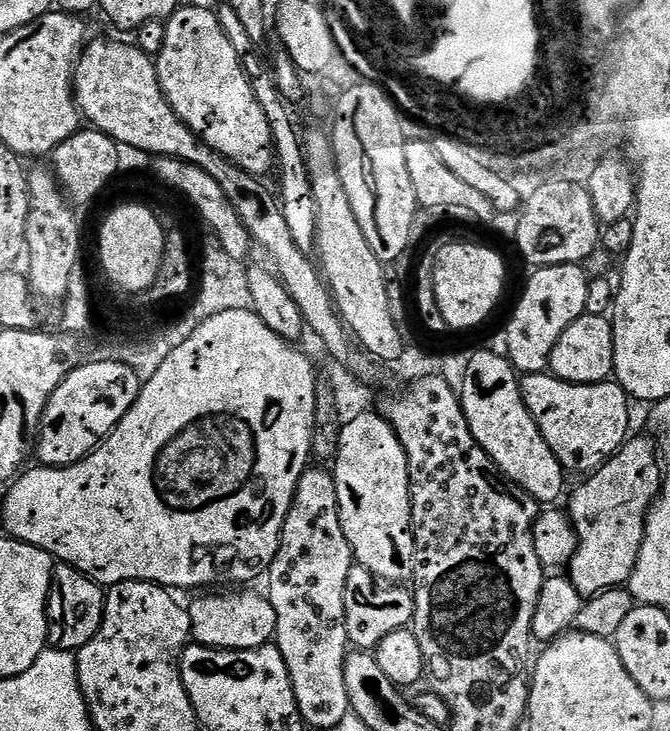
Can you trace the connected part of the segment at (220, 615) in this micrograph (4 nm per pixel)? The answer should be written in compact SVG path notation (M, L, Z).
M236 592L233 596L204 596L188 608L192 623L191 639L208 648L231 648L245 652L247 648L265 647L276 634L276 610L267 595Z

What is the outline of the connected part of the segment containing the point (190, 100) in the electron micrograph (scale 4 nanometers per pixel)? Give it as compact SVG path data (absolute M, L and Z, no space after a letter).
M181 6L168 17L166 27L168 29L164 32L164 49L156 60L156 72L159 74L164 96L176 111L176 115L214 151L220 152L226 159L232 160L240 168L245 168L247 172L259 173L260 160L273 159L274 143L270 122L267 121L267 116L259 105L249 76L245 72L241 49L234 46L212 8L210 10Z

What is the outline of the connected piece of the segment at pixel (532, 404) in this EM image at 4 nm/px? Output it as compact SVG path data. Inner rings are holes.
M547 371L530 372L521 379L520 393L524 404L536 420L538 430L550 446L552 453L558 458L565 473L584 472L591 474L611 458L629 439L628 423L632 420L632 412L628 409L630 397L621 384L605 382L603 384L571 384Z

